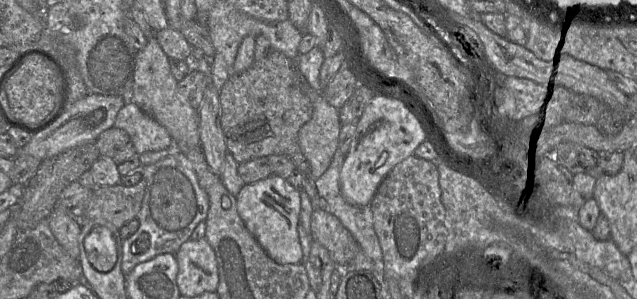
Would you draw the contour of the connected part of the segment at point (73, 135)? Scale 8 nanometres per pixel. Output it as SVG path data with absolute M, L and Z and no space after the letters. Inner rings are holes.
M87 94L73 104L69 104L65 112L48 128L32 135L31 140L18 154L31 155L41 161L61 154L71 148L95 142L99 135L114 126L116 116L125 105L121 96L105 96L100 94Z

